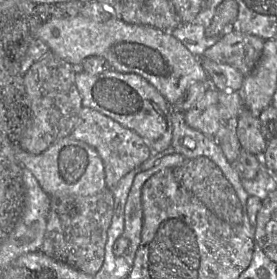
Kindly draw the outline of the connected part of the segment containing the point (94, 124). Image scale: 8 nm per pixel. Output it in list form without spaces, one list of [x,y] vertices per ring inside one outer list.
[[[83,107],[80,110],[71,136],[97,151],[104,165],[106,188],[112,191],[122,177],[140,167],[154,153],[136,132],[92,108]]]

